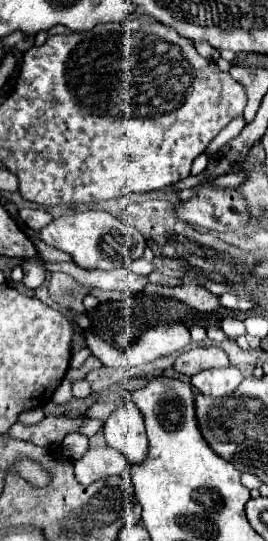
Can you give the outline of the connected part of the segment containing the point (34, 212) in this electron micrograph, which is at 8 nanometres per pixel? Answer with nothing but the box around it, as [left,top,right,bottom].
[20,209,52,231]

